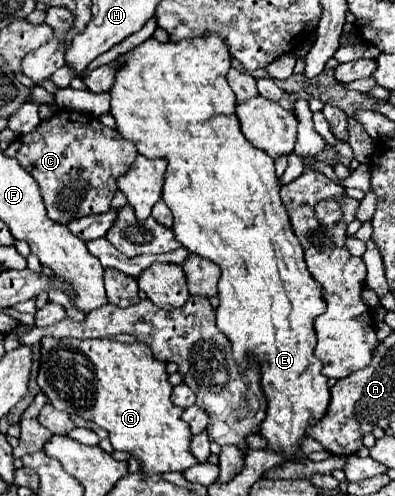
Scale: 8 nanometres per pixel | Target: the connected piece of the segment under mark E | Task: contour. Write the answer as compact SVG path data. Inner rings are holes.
M207 34L207 36L197 36L197 38L189 38L189 40L179 40L179 42L157 42L155 38L145 40L141 46L137 46L135 50L121 54L117 58L117 74L115 74L115 82L109 88L111 94L111 110L109 114L115 118L117 122L117 130L121 136L127 136L129 140L135 142L139 154L143 154L145 158L165 158L169 162L169 168L165 170L165 184L163 184L163 194L161 200L169 206L169 210L173 212L173 232L177 236L177 240L193 254L211 260L213 264L217 264L221 268L221 278L219 278L219 308L217 308L217 328L231 340L233 344L233 356L239 360L241 368L247 366L247 356L253 356L259 366L261 366L261 386L263 392L267 396L267 416L261 424L261 436L267 438L271 450L283 450L285 460L291 460L293 454L301 452L299 450L299 442L305 438L305 428L309 424L315 424L317 418L321 418L327 412L327 404L329 404L329 386L327 386L327 378L321 374L321 360L313 354L317 338L315 338L315 328L313 328L313 320L315 316L319 316L321 312L325 312L325 302L321 300L321 286L315 284L315 280L311 280L305 260L303 260L303 248L299 244L299 240L293 234L293 228L289 224L289 216L287 210L279 198L279 184L275 178L275 164L273 160L269 160L269 156L265 156L265 152L253 148L253 144L249 144L249 140L245 140L241 128L239 128L239 120L235 116L235 106L237 100L233 96L233 90L229 88L225 76L231 68L231 54L229 54L229 46L227 42L217 36L217 34Z

